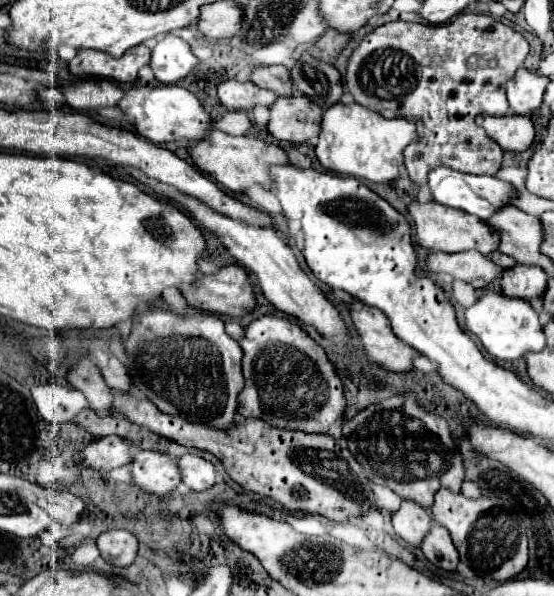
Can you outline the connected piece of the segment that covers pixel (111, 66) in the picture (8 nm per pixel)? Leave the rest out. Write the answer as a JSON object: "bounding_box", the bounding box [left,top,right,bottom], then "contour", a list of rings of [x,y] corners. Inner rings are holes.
{"bounding_box":[70,44,150,84],"contour":[[[144,44],[130,48],[122,58],[112,58],[110,54],[98,50],[80,50],[76,58],[70,62],[70,72],[78,78],[102,76],[128,84],[136,82],[138,70],[148,62],[150,62],[150,50]]]}

